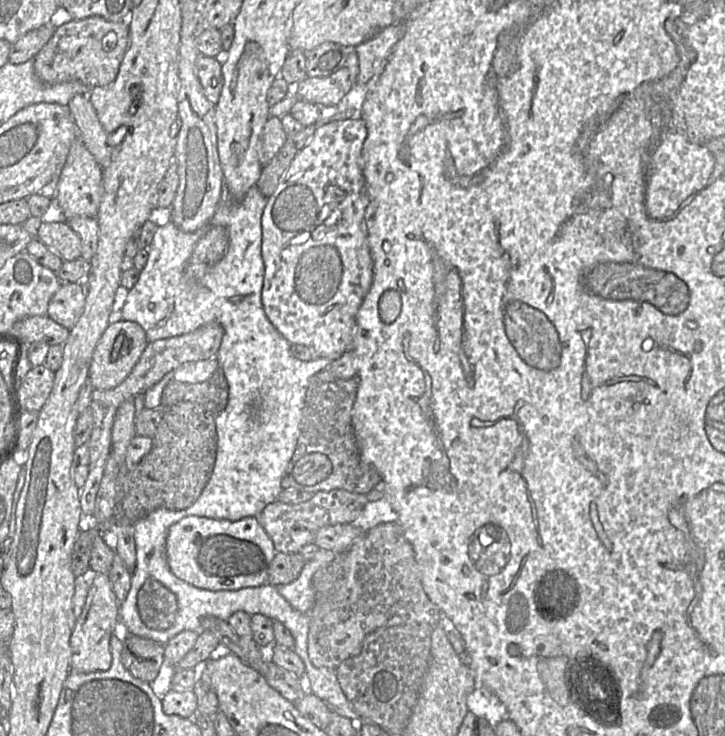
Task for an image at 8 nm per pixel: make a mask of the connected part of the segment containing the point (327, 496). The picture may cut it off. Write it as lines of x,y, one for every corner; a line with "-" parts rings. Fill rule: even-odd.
334,489
314,493
308,501
296,505
289,505
276,500
266,505
256,517
273,541
277,552
299,553
303,546
313,543
320,528
327,525
353,522
367,503
366,494

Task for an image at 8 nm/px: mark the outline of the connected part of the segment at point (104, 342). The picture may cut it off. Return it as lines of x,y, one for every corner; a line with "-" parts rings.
118,321
105,329
92,355
88,380
96,390
111,390
124,381
148,344
144,330
134,322

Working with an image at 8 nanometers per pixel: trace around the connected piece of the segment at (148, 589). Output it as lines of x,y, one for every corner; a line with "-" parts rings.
147,579
137,594
137,608
143,623
150,629
170,628
178,611
177,598
155,579

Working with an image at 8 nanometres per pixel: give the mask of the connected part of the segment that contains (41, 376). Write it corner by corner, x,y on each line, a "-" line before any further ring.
44,365
32,367
19,384
18,395
25,411
39,413
54,383
54,372

